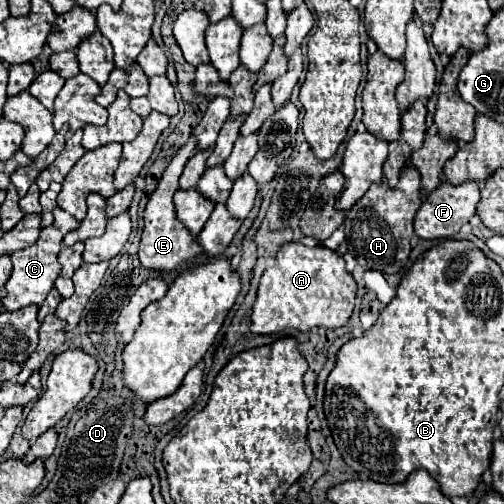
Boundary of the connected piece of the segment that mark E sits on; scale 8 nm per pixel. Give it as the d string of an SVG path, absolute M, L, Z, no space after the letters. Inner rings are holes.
M190 138L184 148L174 156L174 160L168 164L168 168L164 170L156 190L152 192L146 210L144 210L144 232L142 232L142 240L140 240L140 264L148 270L156 270L156 272L172 272L176 270L180 264L190 262L194 256L198 256L202 252L202 248L198 246L196 238L190 236L190 232L178 222L176 212L174 212L174 204L172 204L172 196L178 190L178 178L188 162L188 158L194 152L194 138Z

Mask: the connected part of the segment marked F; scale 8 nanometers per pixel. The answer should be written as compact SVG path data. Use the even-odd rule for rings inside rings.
M442 182L434 192L426 196L422 206L414 218L414 230L420 238L452 238L474 214L476 204L480 200L478 182L462 182L458 186L450 186L450 182Z

